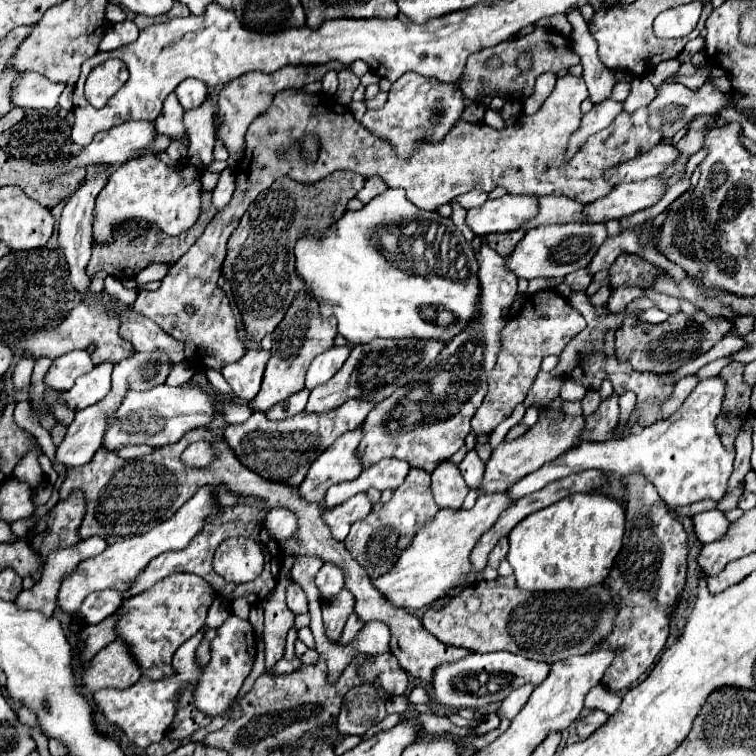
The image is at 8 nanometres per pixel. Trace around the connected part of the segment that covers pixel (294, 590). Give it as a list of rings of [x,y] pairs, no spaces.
[[[293,583],[293,585],[287,587],[287,607],[289,607],[295,615],[307,611],[307,597],[305,597],[303,589],[301,589],[297,583]]]

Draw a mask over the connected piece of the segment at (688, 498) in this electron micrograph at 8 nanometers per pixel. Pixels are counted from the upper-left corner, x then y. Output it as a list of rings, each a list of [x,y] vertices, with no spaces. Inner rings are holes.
[[[719,375],[699,381],[699,385],[691,391],[685,403],[667,419],[655,421],[651,427],[643,427],[641,433],[625,437],[625,439],[609,439],[603,443],[587,443],[583,441],[579,447],[567,451],[559,459],[545,463],[539,471],[517,481],[509,495],[511,499],[521,499],[533,491],[539,491],[547,483],[585,471],[599,469],[605,473],[629,475],[639,473],[647,481],[651,481],[659,493],[659,497],[667,503],[669,509],[693,505],[703,499],[719,501],[725,495],[727,479],[733,471],[733,451],[725,451],[719,441],[719,433],[715,429],[715,417],[721,413],[723,399],[723,379]]]

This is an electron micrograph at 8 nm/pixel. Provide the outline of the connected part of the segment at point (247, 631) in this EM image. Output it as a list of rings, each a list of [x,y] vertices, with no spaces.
[[[229,615],[229,619],[217,629],[217,633],[219,635],[211,641],[211,661],[199,677],[199,685],[193,695],[197,709],[211,717],[221,715],[229,707],[229,703],[239,693],[245,677],[251,673],[255,661],[255,629],[247,619]]]

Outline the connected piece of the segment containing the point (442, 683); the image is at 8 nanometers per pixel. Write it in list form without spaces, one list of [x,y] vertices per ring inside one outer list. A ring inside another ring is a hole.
[[[493,651],[487,655],[467,655],[457,663],[445,663],[437,667],[433,677],[433,699],[445,707],[461,709],[473,707],[481,709],[489,703],[503,701],[509,691],[531,683],[537,687],[547,675],[551,667],[547,663],[539,663],[533,659],[523,659],[521,655],[511,655],[509,651]]]

